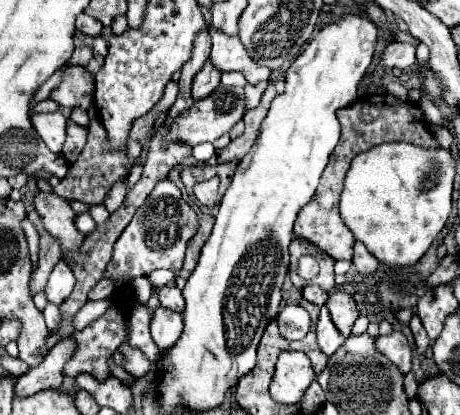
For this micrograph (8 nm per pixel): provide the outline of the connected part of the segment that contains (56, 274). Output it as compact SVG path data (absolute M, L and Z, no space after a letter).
M64 262L56 264L54 270L50 272L50 278L48 278L48 284L46 284L48 302L62 304L72 294L74 284L76 284L76 278L74 278L70 266L64 264Z

